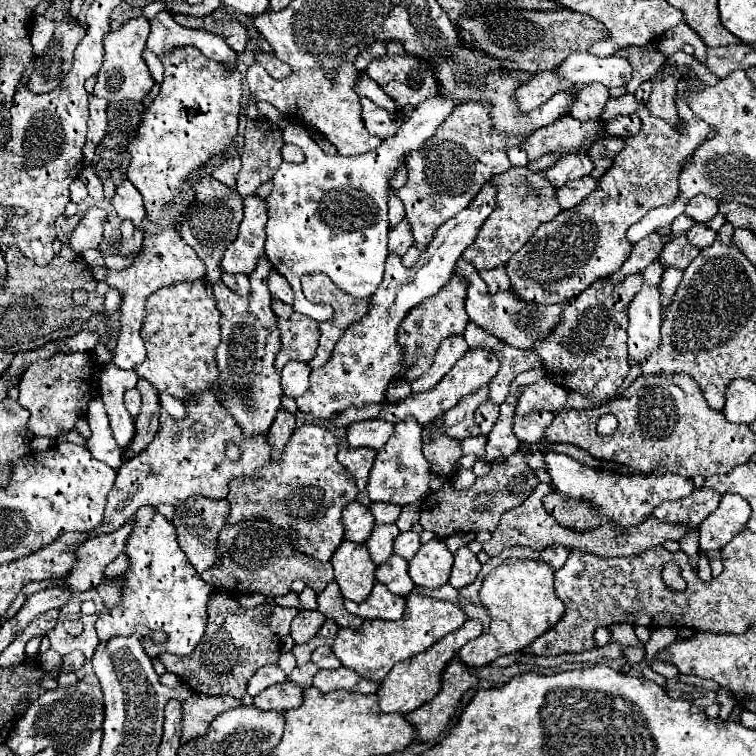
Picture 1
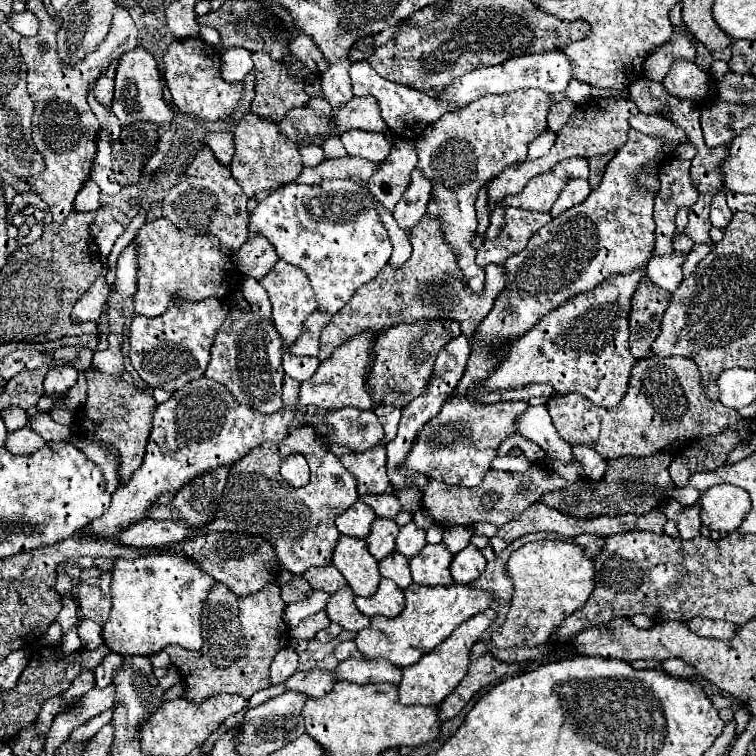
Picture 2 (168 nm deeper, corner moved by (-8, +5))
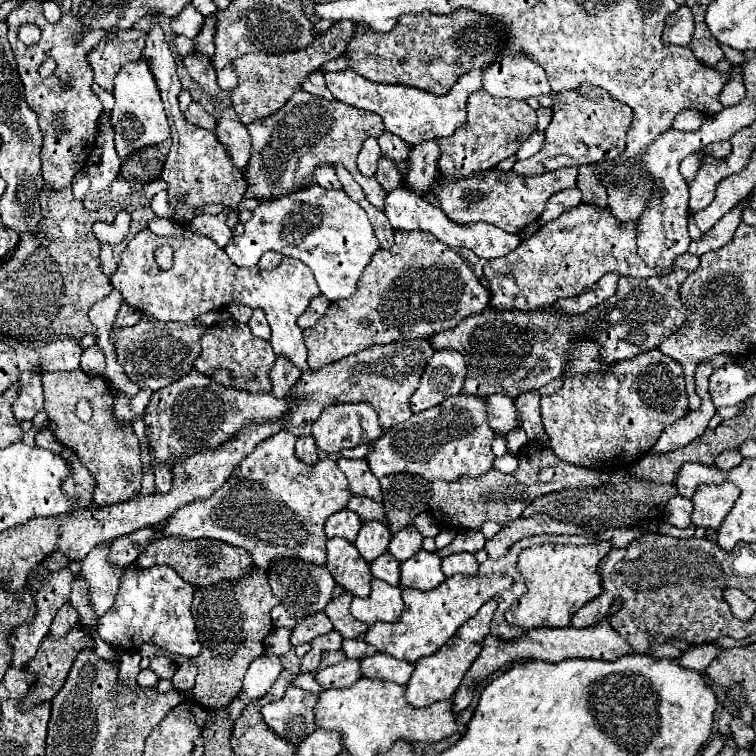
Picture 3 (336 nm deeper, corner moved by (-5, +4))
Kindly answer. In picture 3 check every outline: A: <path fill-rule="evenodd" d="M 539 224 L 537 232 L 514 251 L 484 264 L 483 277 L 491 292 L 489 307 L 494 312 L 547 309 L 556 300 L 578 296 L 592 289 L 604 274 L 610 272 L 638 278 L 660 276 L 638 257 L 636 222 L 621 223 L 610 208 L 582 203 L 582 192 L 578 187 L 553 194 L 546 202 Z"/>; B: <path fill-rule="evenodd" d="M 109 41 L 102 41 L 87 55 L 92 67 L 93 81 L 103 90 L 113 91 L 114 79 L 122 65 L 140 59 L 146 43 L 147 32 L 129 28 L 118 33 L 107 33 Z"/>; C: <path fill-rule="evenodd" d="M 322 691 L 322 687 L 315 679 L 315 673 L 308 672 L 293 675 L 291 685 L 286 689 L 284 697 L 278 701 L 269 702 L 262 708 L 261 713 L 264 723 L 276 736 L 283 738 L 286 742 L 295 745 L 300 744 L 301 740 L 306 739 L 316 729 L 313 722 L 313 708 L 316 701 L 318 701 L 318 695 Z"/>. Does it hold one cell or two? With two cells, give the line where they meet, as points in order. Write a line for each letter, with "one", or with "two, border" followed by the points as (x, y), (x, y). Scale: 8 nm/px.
A: two, border (581, 203), (560, 215), (540, 225)
B: one
C: two, border (291, 685), (302, 687), (317, 695)

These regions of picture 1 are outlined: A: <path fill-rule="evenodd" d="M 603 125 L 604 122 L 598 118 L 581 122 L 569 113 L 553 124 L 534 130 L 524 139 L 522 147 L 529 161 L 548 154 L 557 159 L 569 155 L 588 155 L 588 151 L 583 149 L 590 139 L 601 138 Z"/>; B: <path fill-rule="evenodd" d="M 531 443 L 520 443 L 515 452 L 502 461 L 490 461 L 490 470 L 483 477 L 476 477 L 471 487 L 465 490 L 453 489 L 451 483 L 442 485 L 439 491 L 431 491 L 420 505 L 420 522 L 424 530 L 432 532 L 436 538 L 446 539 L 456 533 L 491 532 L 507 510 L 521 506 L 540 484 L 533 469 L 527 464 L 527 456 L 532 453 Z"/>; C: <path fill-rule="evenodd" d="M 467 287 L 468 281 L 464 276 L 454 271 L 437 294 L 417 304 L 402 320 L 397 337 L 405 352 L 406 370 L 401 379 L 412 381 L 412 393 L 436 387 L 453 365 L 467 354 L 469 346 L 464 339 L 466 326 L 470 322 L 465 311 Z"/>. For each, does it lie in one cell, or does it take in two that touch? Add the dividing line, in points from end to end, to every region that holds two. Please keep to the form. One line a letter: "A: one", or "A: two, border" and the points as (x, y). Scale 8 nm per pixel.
A: one
B: one
C: two, border (463, 335), (460, 333), (447, 335), (438, 344), (430, 366), (412, 381)

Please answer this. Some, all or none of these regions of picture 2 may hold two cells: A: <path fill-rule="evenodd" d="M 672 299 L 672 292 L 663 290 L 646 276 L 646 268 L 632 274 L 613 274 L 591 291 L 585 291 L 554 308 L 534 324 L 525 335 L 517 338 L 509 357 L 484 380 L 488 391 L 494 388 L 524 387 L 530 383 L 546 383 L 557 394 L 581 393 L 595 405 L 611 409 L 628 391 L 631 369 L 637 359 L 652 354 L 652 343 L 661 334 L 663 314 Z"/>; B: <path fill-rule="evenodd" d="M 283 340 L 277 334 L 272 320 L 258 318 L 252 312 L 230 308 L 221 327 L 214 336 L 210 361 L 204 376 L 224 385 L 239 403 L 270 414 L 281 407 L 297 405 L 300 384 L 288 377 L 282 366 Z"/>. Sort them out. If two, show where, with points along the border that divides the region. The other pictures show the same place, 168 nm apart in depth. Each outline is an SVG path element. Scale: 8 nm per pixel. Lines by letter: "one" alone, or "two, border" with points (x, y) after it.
A: two, border (645, 276), (638, 281), (633, 291), (627, 315), (628, 350), (636, 359)
B: two, border (285, 373), (281, 386), (281, 401), (284, 405)

